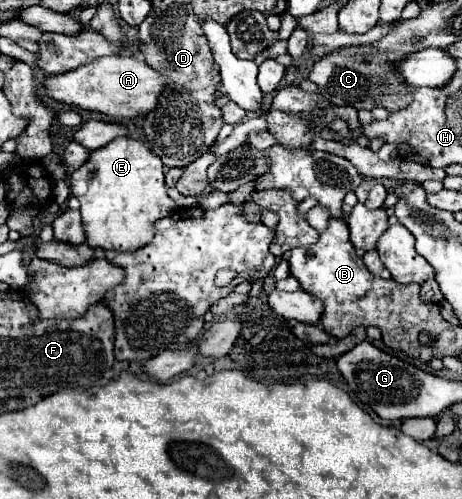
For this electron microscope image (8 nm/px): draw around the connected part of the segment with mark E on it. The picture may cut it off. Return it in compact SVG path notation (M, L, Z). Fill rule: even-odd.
M119 137L105 145L103 149L97 149L91 153L89 161L81 165L77 171L69 175L69 187L71 195L75 195L81 203L81 219L83 219L83 231L87 237L87 245L93 249L105 249L105 251L137 251L143 245L151 243L155 233L155 223L163 217L169 217L177 209L175 201L167 195L165 179L163 179L163 163L157 155L153 155L141 141L131 137Z

